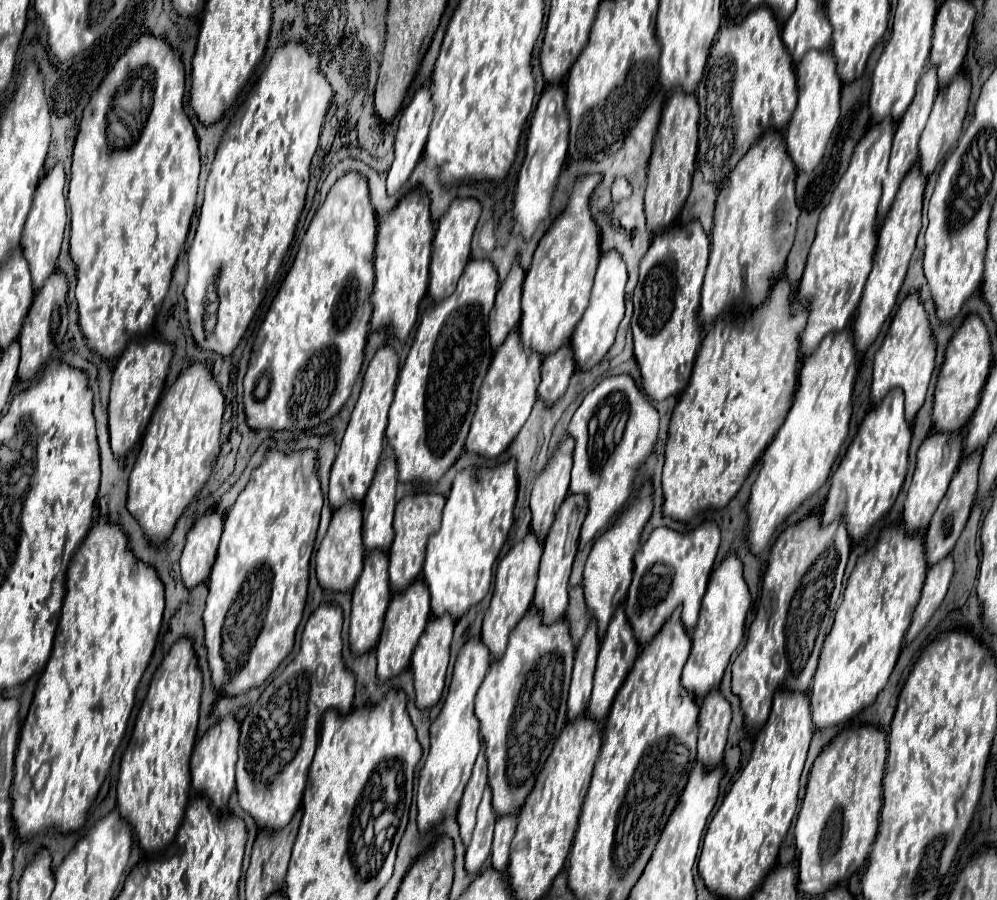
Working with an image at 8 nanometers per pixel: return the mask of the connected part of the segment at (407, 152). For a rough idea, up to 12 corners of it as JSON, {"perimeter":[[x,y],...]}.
{"perimeter":[[419,87],[399,119],[395,161],[395,195],[421,159],[435,105]]}

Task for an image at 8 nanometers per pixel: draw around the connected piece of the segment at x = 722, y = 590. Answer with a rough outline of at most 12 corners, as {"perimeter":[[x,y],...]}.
{"perimeter":[[737,555],[709,579],[685,663],[695,697],[719,687],[751,595]]}

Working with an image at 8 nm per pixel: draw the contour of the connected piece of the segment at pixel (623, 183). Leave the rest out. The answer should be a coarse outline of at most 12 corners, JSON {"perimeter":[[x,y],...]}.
{"perimeter":[[617,179],[613,185],[613,201],[631,193],[629,181]]}

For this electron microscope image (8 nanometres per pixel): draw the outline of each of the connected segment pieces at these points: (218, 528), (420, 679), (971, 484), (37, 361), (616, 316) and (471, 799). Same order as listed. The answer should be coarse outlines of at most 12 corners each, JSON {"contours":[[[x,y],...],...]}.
{"contours":[[[219,511],[197,519],[181,555],[187,589],[209,579],[223,533]],[[433,617],[411,671],[419,709],[433,707],[445,687],[455,619]],[[981,451],[961,461],[929,535],[927,563],[957,543],[975,499]],[[63,271],[35,295],[21,335],[19,379],[35,379],[55,349],[51,315],[67,307]],[[603,253],[571,337],[579,371],[611,349],[625,313],[627,267]],[[481,749],[465,787],[457,821],[469,845],[477,807],[487,787],[487,761]]]}

